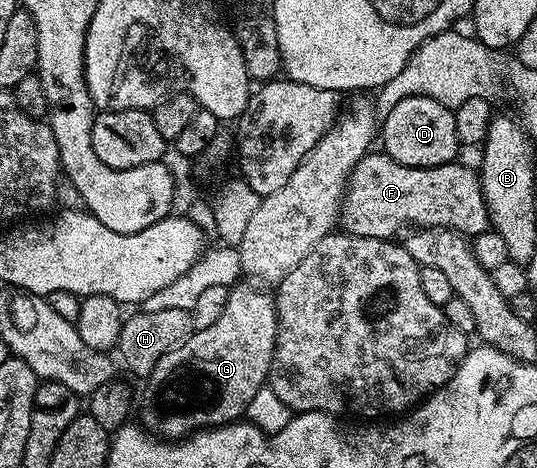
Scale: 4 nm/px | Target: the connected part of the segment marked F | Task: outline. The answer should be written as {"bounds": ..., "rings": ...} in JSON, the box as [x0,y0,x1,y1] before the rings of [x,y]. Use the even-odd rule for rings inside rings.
{"bounds":[338,153,490,241],"rings":[[[383,153],[364,155],[348,174],[338,223],[347,234],[389,241],[409,229],[421,227],[445,227],[465,237],[490,227],[480,177],[473,168],[471,171],[463,167],[460,161],[433,167],[398,165],[398,161]]]}

